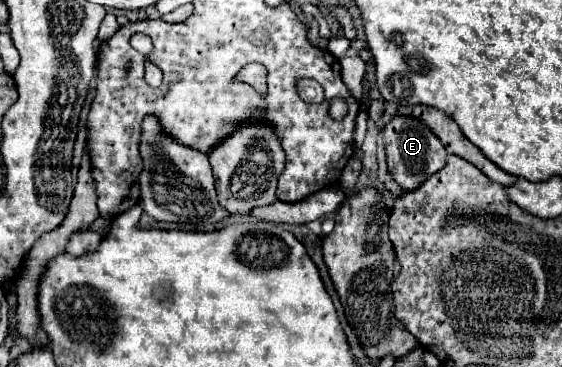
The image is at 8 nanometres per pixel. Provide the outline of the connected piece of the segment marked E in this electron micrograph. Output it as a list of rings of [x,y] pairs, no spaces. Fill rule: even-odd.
[[[394,115],[390,123],[384,129],[384,143],[386,143],[386,157],[388,157],[388,169],[392,171],[392,177],[400,185],[402,191],[416,189],[422,181],[426,181],[432,173],[442,169],[446,165],[446,149],[442,141],[420,121],[410,115]]]

